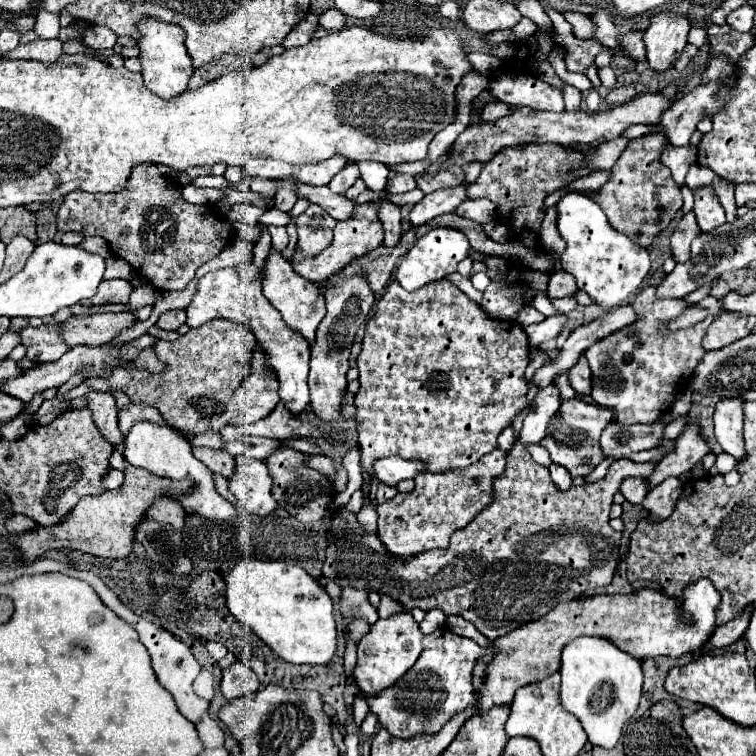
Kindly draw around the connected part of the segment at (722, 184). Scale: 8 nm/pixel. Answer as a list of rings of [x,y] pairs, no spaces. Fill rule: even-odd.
[[[719,176],[713,179],[711,185],[725,210],[726,222],[733,223],[738,210],[734,199],[734,185]]]

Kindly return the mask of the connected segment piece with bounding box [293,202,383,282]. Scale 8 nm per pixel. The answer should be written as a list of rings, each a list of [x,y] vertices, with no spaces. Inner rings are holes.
[[[361,204],[353,210],[349,220],[337,222],[335,226],[335,238],[331,242],[331,246],[327,246],[327,250],[323,250],[323,254],[319,254],[319,258],[299,258],[299,252],[293,258],[293,268],[301,278],[307,278],[309,282],[323,282],[327,278],[331,278],[335,272],[343,270],[355,256],[363,256],[365,252],[375,250],[379,244],[383,242],[383,226],[379,220],[379,204]]]

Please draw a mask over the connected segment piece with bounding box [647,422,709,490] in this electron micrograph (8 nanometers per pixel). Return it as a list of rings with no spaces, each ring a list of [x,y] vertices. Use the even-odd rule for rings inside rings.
[[[687,424],[685,432],[675,440],[675,448],[655,466],[653,474],[647,478],[649,490],[661,484],[665,478],[681,476],[689,472],[695,464],[701,462],[701,458],[709,452],[707,442],[701,438],[697,424]]]

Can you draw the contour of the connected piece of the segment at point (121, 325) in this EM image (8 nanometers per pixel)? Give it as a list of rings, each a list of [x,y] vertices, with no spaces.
[[[121,312],[121,314],[95,314],[95,316],[71,316],[71,330],[67,330],[67,346],[103,346],[109,344],[113,338],[121,334],[121,330],[131,328],[137,320],[131,312]]]

